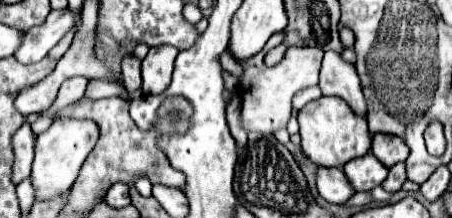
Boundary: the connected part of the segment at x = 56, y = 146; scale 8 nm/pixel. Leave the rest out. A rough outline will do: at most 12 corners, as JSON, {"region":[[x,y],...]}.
{"region":[[56,119],[36,139],[36,201],[68,193],[96,123]]}

